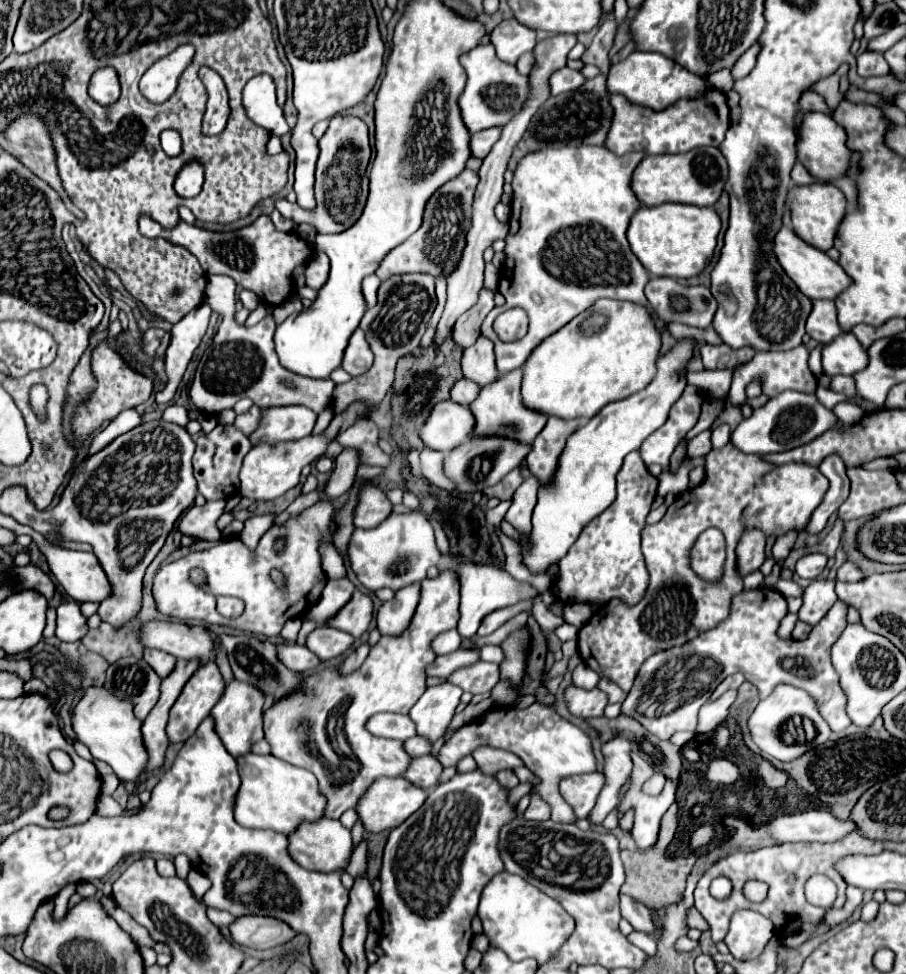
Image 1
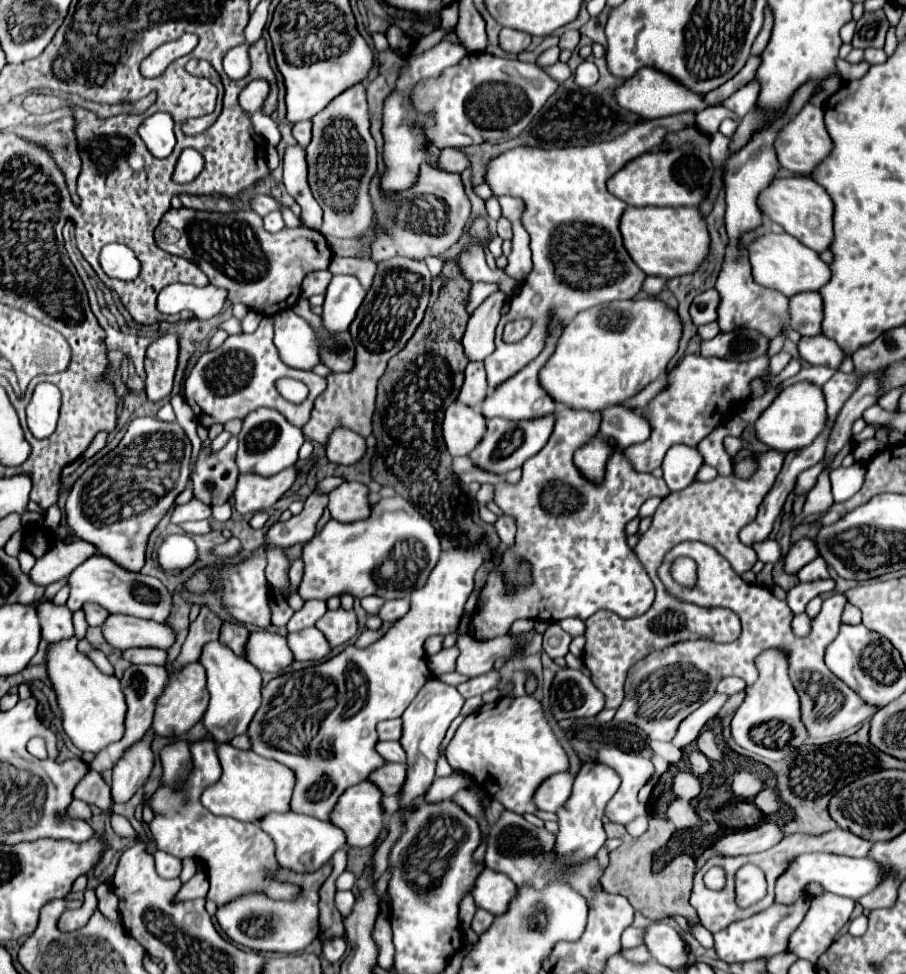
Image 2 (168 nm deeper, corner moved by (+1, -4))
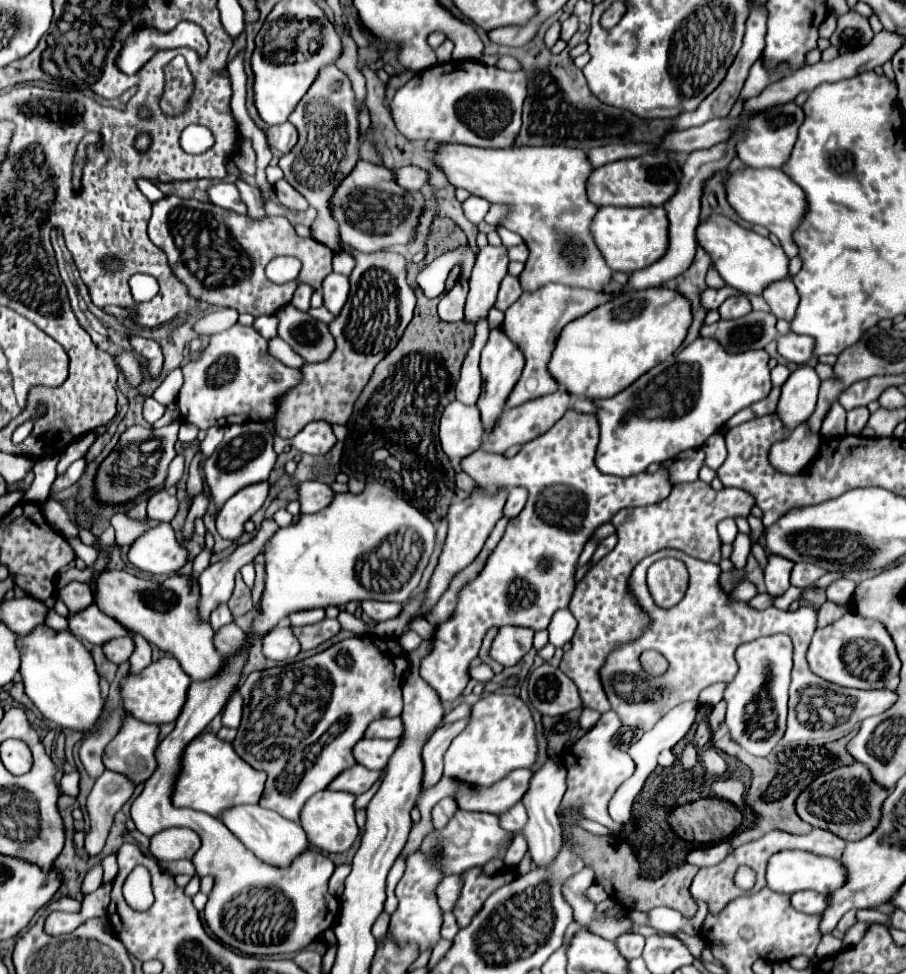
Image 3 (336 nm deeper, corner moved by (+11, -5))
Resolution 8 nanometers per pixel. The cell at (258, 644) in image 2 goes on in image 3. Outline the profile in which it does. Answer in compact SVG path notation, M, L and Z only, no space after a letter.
M235 623L221 627L221 631L215 633L215 647L223 657L233 657L245 649L247 635L243 629L239 629Z

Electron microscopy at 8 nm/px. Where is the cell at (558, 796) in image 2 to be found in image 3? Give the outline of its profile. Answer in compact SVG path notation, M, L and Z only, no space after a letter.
M517 769L517 771L511 771L503 781L495 783L489 789L461 783L455 801L459 809L465 809L465 811L505 813L523 799L525 791L529 789L531 777L533 777L531 769Z

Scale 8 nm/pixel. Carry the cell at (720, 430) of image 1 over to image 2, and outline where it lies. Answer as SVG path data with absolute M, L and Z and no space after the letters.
M727 436L727 438L723 440L723 448L725 448L725 452L729 454L729 458L731 458L731 462L733 462L733 460L735 460L735 456L741 452L743 444L741 444L741 440L739 440L739 438Z

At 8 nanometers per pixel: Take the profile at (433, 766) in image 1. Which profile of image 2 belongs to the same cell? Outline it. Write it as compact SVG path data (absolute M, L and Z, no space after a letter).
M383 764L381 768L373 770L367 780L373 782L383 792L383 796L393 796L399 792L399 786L403 786L405 778L405 766L403 764Z

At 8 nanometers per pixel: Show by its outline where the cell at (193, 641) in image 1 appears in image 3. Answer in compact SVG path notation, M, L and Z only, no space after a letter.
M89 605L79 613L71 613L69 629L75 637L81 637L93 645L105 645L117 637L133 637L131 631L121 627L115 619L103 615L95 605Z

